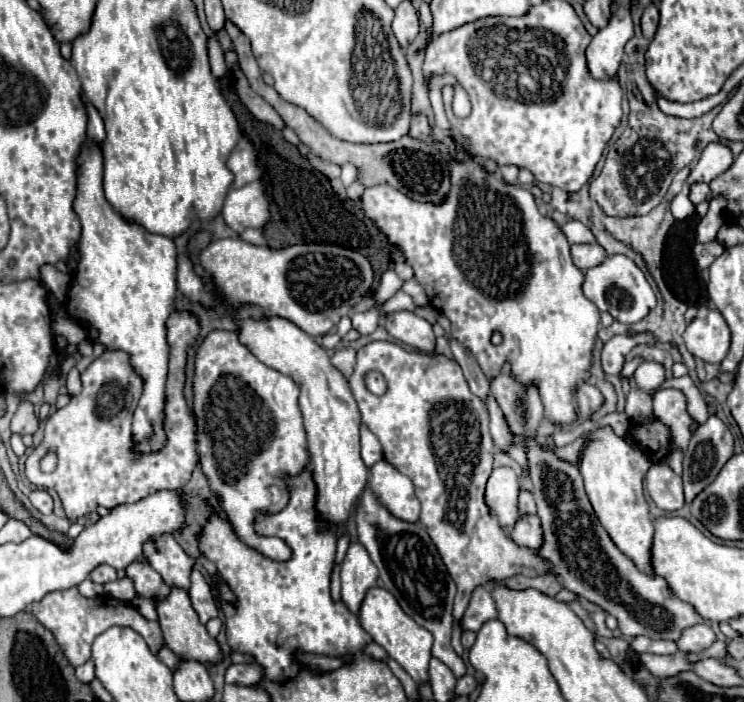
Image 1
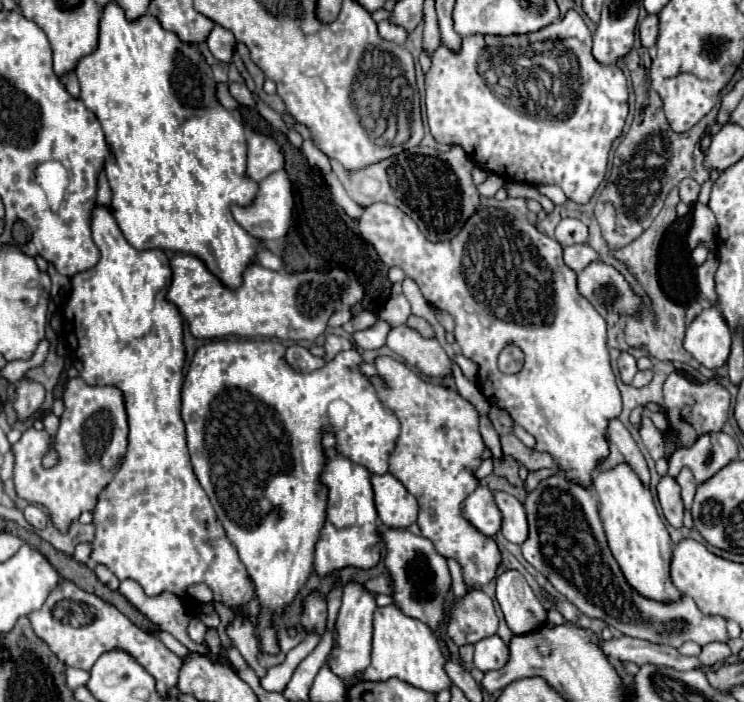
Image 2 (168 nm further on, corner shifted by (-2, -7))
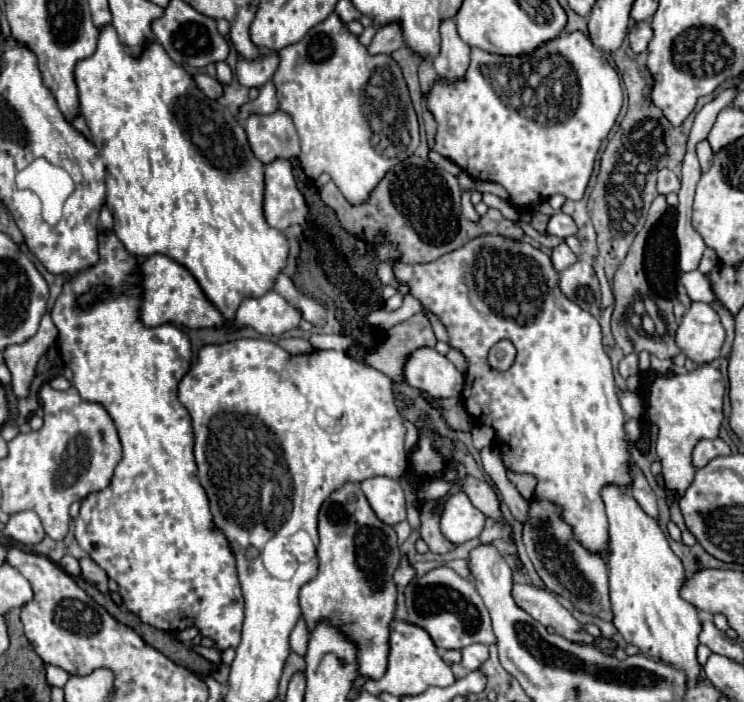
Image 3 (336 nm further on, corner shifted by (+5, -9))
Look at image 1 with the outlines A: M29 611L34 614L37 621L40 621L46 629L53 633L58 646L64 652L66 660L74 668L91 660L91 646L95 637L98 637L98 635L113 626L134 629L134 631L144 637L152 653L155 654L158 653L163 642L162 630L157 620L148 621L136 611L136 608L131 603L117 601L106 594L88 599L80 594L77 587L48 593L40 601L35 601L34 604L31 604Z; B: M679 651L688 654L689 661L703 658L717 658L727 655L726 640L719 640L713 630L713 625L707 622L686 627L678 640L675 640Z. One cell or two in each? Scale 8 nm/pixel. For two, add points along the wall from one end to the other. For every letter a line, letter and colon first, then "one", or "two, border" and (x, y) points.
A: one
B: two, border (717, 638), (707, 648), (697, 653), (690, 652), (688, 654)

